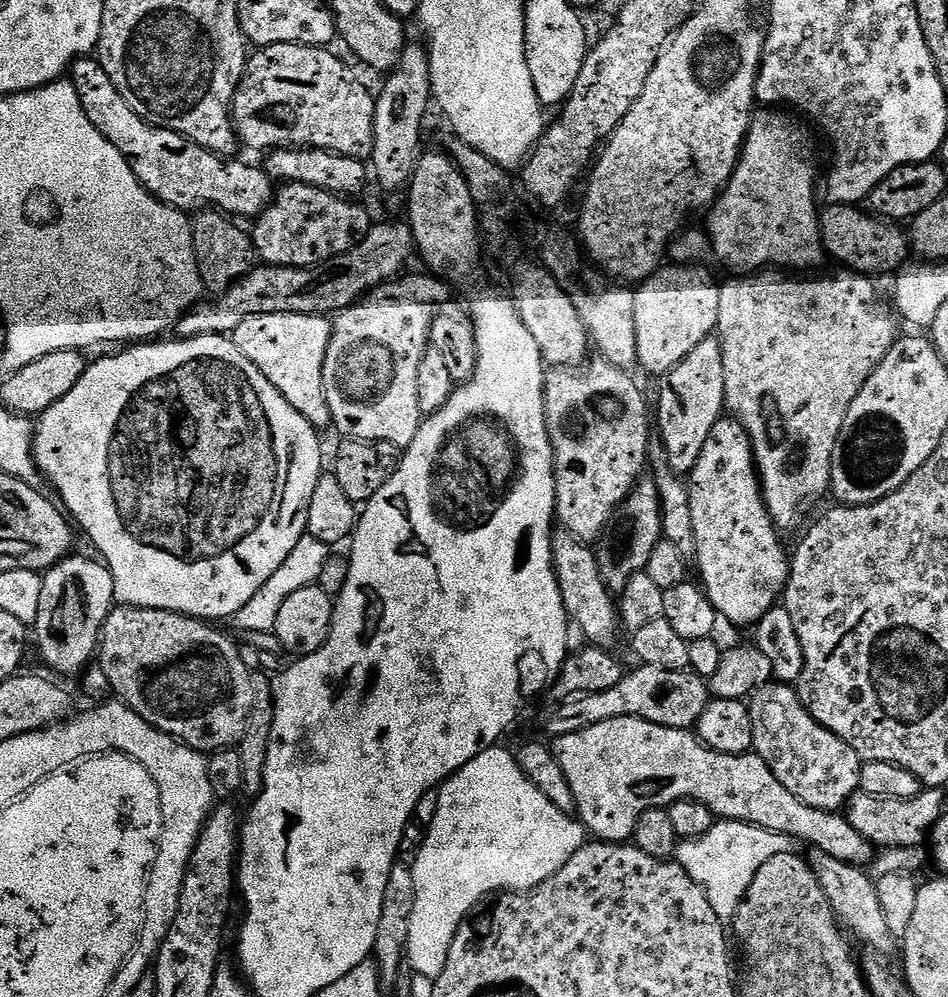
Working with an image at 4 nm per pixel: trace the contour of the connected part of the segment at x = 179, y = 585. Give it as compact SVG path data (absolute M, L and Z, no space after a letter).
M227 335L219 336L195 336L189 340L183 338L171 338L165 344L156 344L160 342L136 342L125 352L120 352L117 356L104 356L101 360L96 360L87 365L82 374L82 378L78 378L78 382L74 386L74 390L70 390L70 394L66 394L66 398L62 398L58 402L54 402L54 406L50 406L45 412L41 412L34 424L34 435L32 437L32 459L36 461L36 467L41 477L45 476L50 483L56 487L56 492L60 495L59 503L67 510L71 519L86 532L92 539L92 544L101 553L98 553L105 564L105 567L112 571L114 577L114 594L117 601L121 605L130 608L165 608L168 612L179 612L181 616L190 616L197 620L205 622L217 622L216 620L224 620L227 616L235 617L241 610L242 606L246 606L246 602L250 602L250 598L254 598L254 594L258 594L258 590L262 590L262 585L273 576L274 570L278 570L278 566L282 566L282 562L286 562L290 550L294 550L294 546L298 546L298 542L308 531L308 511L310 510L310 498L314 498L314 486L318 486L322 475L320 469L320 440L317 429L313 428L310 422L306 422L306 418L302 418L302 414L298 414L298 410L294 410L294 406L290 406L290 402L286 402L286 398L282 398L282 394L278 394L278 390L272 383L267 380L258 370L258 366L250 363L244 355L236 348Z

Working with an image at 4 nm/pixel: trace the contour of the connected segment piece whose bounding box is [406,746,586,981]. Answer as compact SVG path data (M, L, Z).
M493 746L486 749L482 754L478 754L470 762L466 762L466 766L462 766L454 775L448 777L443 784L439 785L438 789L440 797L438 798L437 813L434 814L432 823L427 825L424 844L421 846L420 852L414 857L414 863L410 868L417 896L413 914L410 916L410 934L406 951L406 960L412 964L415 974L425 976L433 981L442 974L442 970L446 970L450 946L454 942L454 934L458 930L458 926L470 915L472 909L481 900L489 894L505 890L537 888L539 884L546 882L546 878L550 878L558 870L562 870L562 866L566 866L566 862L570 862L570 858L574 858L577 850L586 843L586 829L579 819L573 818L567 812L558 810L558 806L554 806L554 802L550 802L550 798L546 798L546 794L542 794L538 790L538 786L534 786L534 782L530 782L530 778L526 778L526 774L521 770L520 763L517 762L515 755L511 751L508 753L504 746Z

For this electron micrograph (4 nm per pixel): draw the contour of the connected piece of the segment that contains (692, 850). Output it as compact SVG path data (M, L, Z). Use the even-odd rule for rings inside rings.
M720 820L705 836L697 840L685 840L678 848L678 863L704 887L704 893L714 906L714 914L725 922L736 917L738 906L750 890L750 882L754 882L754 874L770 862L772 856L783 852L791 852L794 841L790 836L781 836L779 832L771 832L759 828L756 824L743 824L737 820Z

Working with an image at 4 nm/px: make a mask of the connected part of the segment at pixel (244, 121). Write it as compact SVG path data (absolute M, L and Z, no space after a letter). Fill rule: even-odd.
M271 44L247 57L244 76L233 95L231 124L241 145L261 154L278 148L325 148L340 156L364 158L372 151L376 101L373 93L327 47Z

